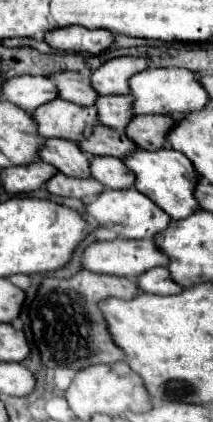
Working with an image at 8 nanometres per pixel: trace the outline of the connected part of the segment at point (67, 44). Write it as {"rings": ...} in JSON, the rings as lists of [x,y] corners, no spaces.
{"rings":[[[67,26],[55,32],[49,32],[45,42],[63,52],[99,54],[115,42],[115,34],[109,30],[87,30],[79,26]]]}

